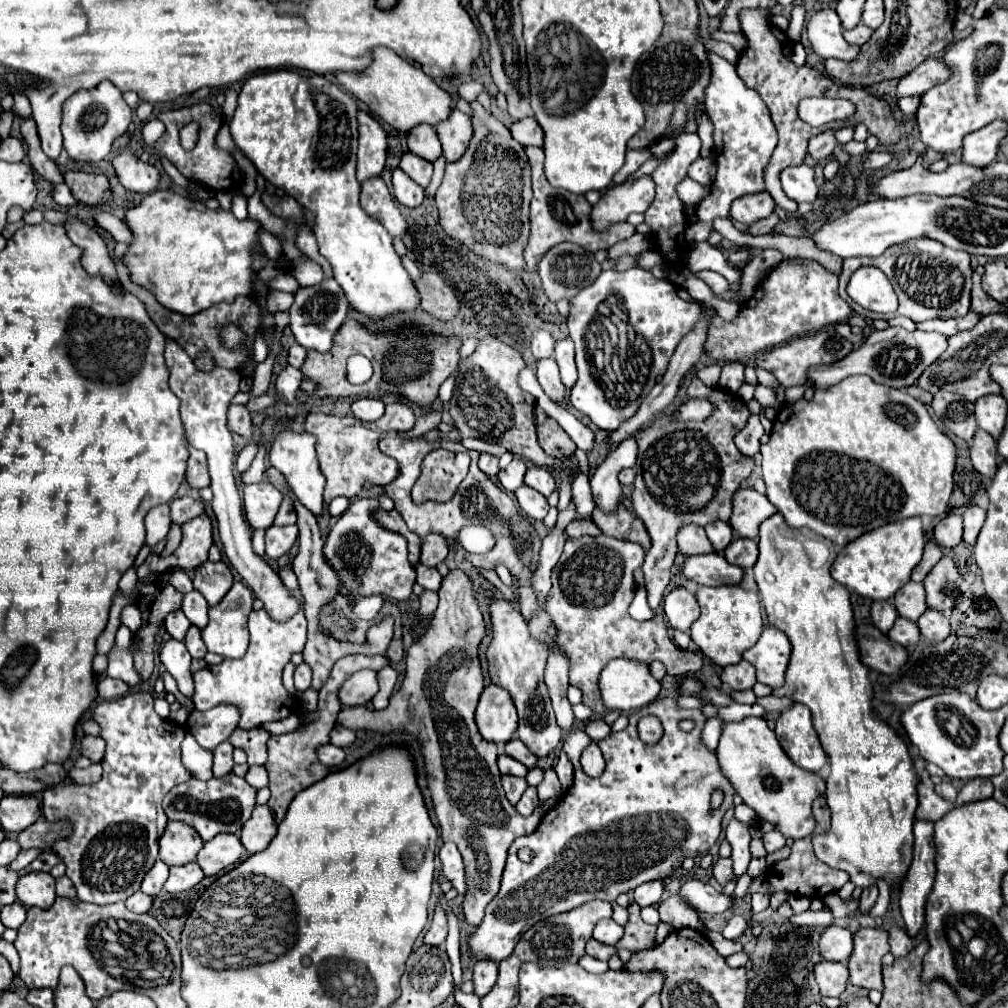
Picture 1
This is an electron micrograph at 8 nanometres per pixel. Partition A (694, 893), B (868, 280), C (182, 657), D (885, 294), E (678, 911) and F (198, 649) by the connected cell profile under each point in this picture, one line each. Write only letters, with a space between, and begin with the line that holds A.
A
B D
C
E
F

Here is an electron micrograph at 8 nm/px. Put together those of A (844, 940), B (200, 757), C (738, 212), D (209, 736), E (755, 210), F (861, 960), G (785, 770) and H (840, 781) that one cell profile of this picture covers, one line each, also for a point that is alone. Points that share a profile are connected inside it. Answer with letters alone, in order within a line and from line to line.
A
B
C E
D
F
G
H

